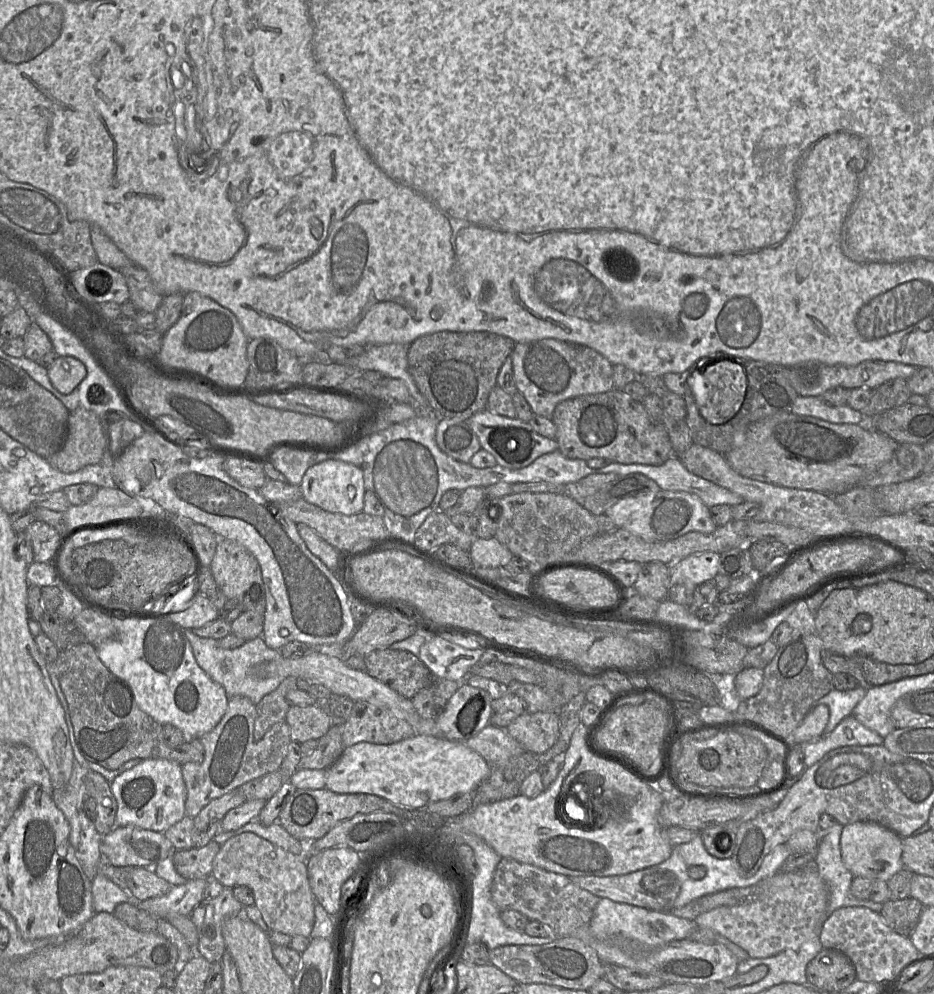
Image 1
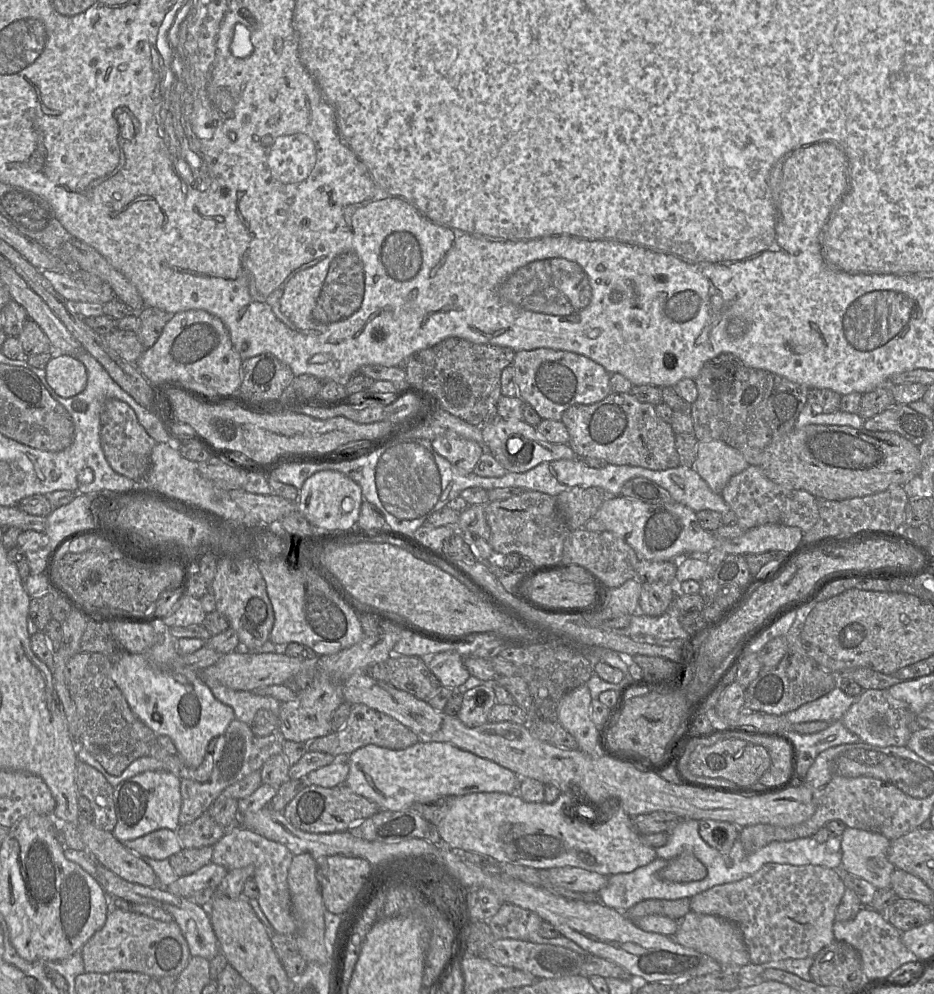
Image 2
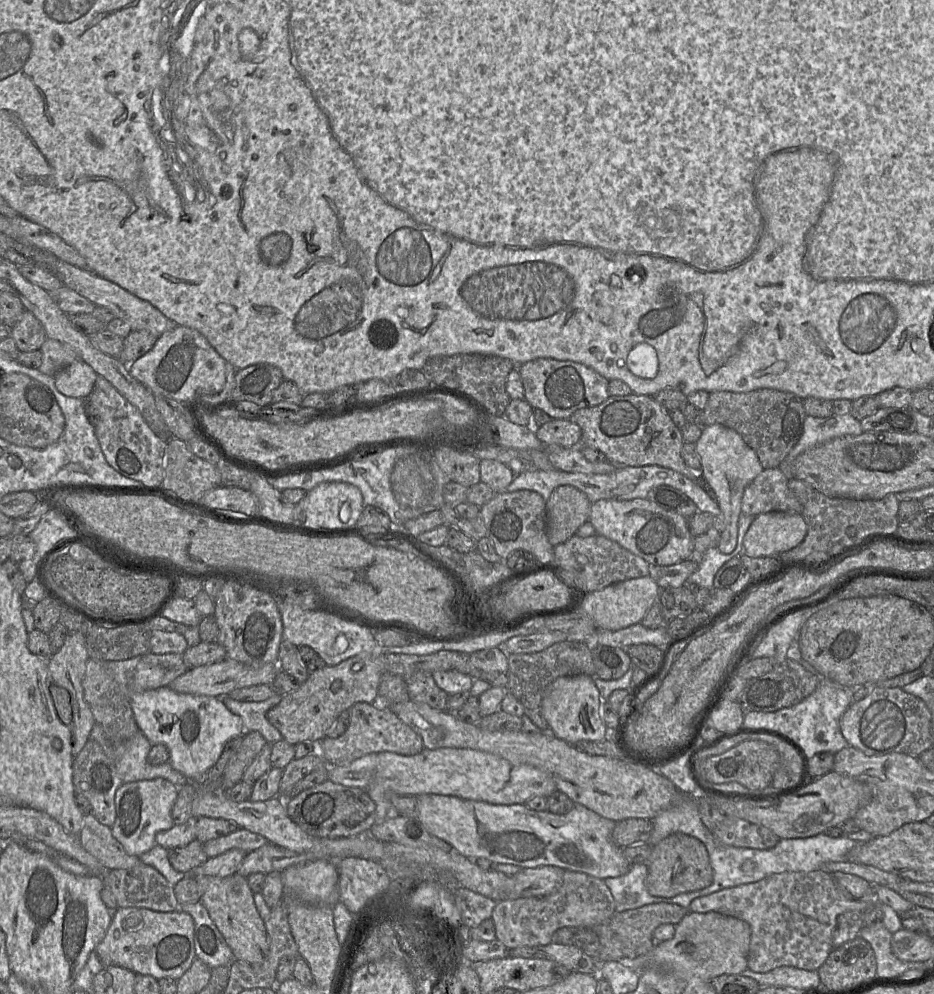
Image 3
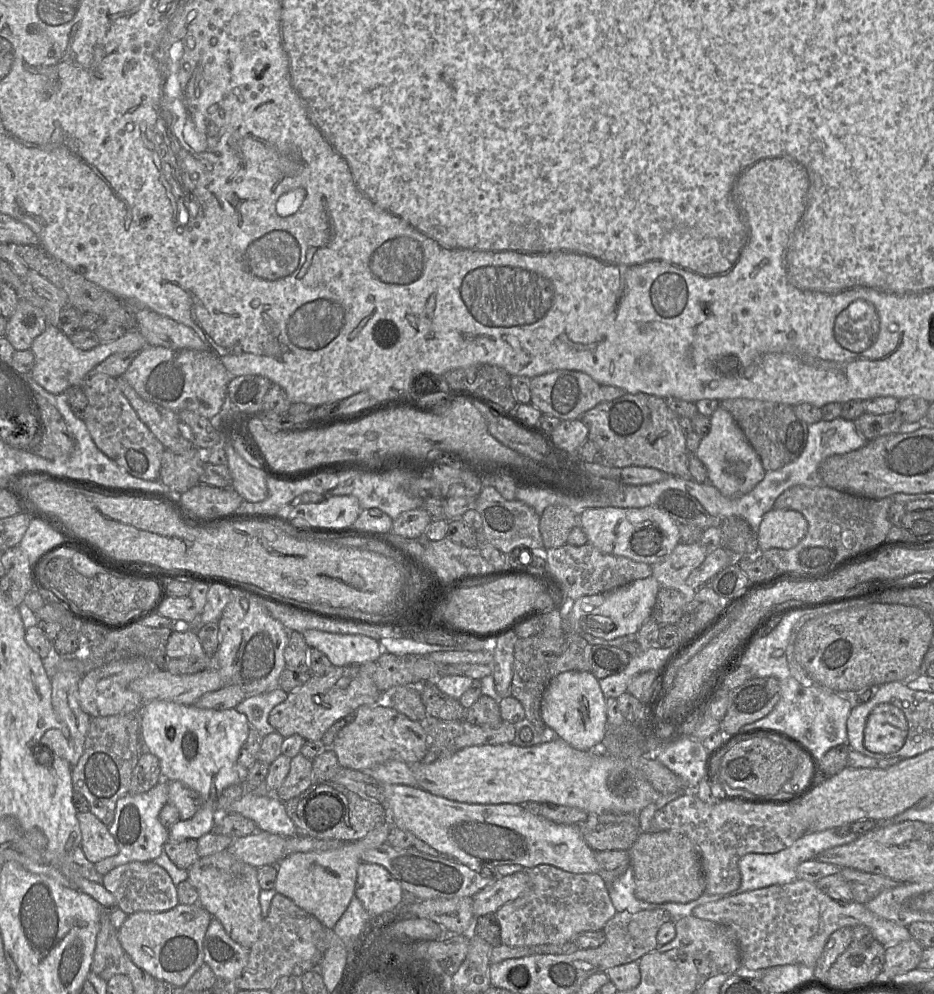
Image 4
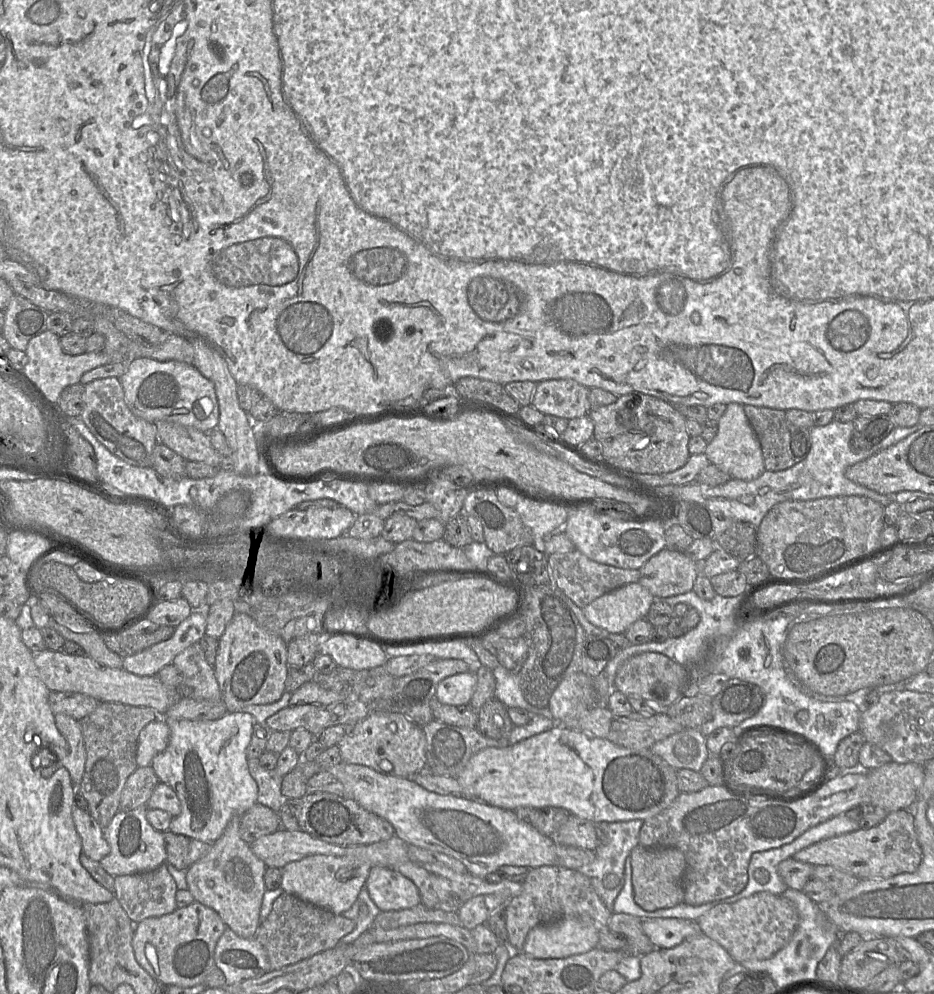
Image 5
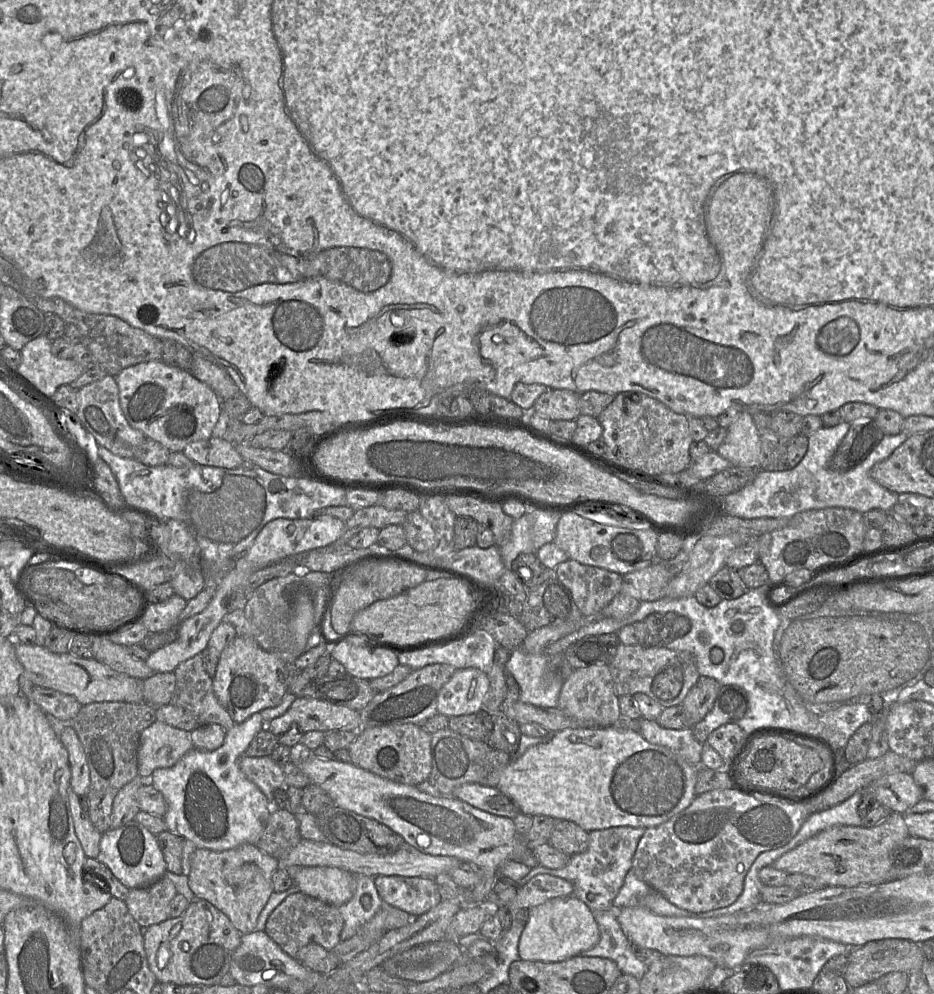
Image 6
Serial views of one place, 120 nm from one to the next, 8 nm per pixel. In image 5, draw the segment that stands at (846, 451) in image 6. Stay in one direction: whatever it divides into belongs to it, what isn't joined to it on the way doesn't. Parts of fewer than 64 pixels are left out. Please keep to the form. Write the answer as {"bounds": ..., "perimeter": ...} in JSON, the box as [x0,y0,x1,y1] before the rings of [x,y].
{"bounds":[850,415,895,452],"perimeter":[[[888,415],[861,416],[853,421],[850,447],[853,452],[870,449],[883,440],[895,427]]]}

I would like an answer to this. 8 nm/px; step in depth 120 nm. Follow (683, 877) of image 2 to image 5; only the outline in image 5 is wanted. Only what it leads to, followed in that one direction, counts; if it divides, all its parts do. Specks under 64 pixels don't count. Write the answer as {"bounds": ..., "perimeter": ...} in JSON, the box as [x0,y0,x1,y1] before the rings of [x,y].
{"bounds":[631,844,687,911],"perimeter":[[[638,844],[631,852],[633,896],[646,911],[670,908],[684,902],[683,877],[687,861],[682,851],[675,847],[647,848]]]}

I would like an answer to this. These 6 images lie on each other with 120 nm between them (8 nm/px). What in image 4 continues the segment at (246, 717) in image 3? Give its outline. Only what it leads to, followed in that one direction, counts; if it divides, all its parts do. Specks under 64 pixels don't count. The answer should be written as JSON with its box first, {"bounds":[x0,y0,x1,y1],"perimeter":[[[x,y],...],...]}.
{"bounds":[235,687,287,736],"perimeter":[[[278,687],[263,694],[247,696],[235,709],[247,716],[250,728],[266,736],[276,731],[268,721],[271,710],[282,703],[287,695],[287,692]]]}

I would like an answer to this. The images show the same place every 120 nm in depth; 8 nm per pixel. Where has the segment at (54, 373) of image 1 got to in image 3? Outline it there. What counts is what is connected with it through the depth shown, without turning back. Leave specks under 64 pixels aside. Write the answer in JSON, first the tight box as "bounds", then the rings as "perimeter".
{"bounds":[54,359,97,399],"perimeter":[[[77,359],[54,376],[56,388],[65,396],[87,399],[91,394],[97,374],[82,359]]]}

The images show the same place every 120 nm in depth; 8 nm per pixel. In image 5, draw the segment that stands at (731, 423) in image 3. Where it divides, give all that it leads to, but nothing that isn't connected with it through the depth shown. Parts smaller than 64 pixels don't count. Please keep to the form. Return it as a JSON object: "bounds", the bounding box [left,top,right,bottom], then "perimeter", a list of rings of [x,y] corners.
{"bounds":[743,405,810,471],"perimeter":[[[743,405],[743,409],[760,443],[767,471],[788,469],[807,456],[810,450],[809,429],[790,423],[785,416],[785,411],[752,405]]]}

